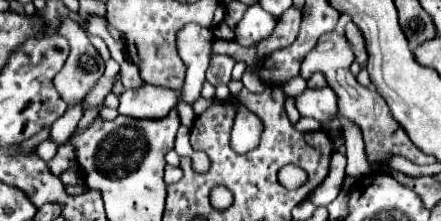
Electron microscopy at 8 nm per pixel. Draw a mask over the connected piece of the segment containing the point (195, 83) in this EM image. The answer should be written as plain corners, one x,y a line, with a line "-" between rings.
189,23
177,33
177,49
183,63
187,65
187,77
185,77
185,85
181,89
179,99
189,105
195,103
201,95
201,85
205,81
205,71
209,67
213,53
212,32
210,28
202,27
197,23

